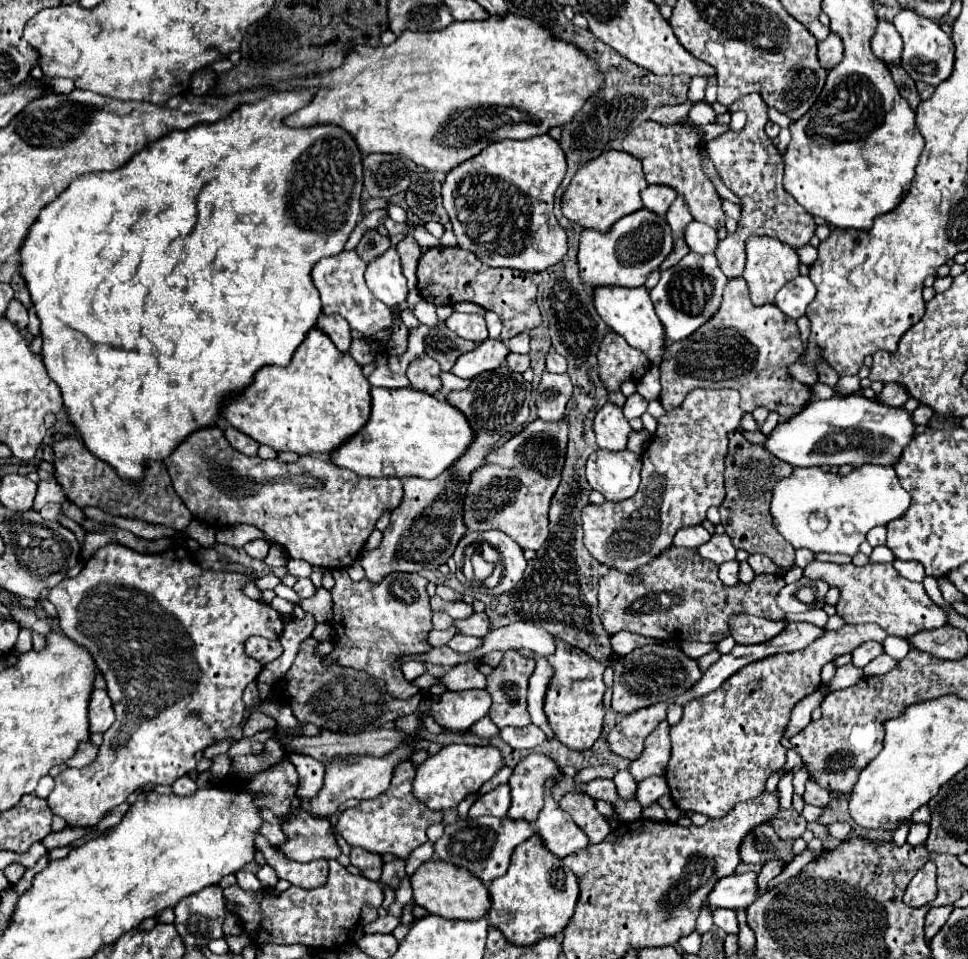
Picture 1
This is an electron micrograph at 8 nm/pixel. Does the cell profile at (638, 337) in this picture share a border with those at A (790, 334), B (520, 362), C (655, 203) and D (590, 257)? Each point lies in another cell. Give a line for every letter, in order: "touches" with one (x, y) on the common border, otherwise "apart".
A: touches (663, 354)
B: apart
C: apart
D: touches (619, 286)

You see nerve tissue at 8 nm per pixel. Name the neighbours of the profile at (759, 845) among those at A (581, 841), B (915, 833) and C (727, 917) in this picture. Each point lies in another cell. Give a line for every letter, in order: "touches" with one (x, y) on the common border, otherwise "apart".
A: apart
B: apart
C: apart

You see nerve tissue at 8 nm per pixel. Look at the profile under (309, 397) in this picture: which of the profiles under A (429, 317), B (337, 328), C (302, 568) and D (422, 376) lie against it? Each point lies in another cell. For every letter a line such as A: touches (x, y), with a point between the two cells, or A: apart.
A: apart
B: touches (331, 340)
C: apart
D: apart

